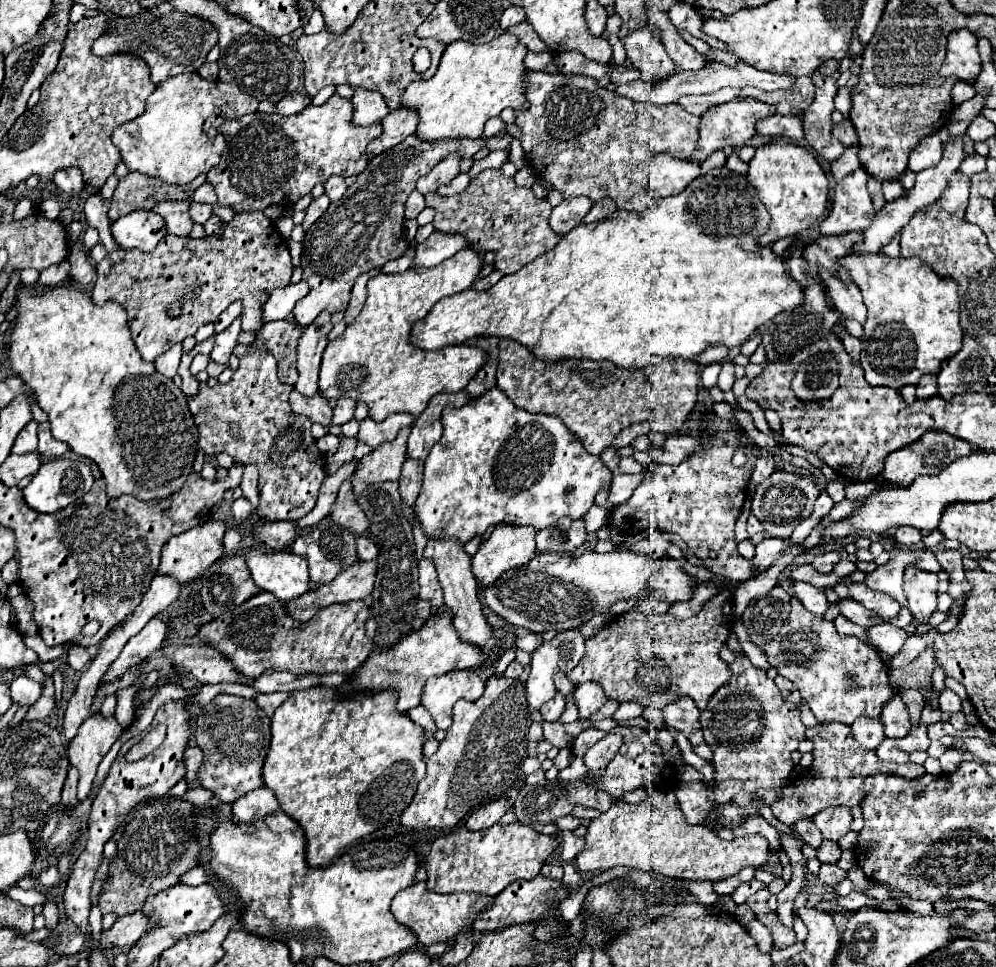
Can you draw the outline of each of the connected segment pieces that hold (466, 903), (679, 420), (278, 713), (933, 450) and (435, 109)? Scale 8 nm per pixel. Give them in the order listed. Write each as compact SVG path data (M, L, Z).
M424 881L415 882L409 888L401 890L393 902L391 902L391 912L397 918L399 924L407 926L419 942L423 944L433 944L433 942L455 942L455 936L465 930L473 920L475 914L491 902L489 896L473 896L471 892L455 892L455 894L437 894L425 888Z
M503 338L499 340L497 386L517 408L559 416L577 434L587 452L601 454L623 428L635 422L647 420L653 430L665 434L683 426L697 402L697 364L693 360L669 358L669 366L665 366L649 364L643 370L623 370L611 362L591 360L541 362L519 342Z
M313 686L303 692L291 692L289 700L275 710L271 746L261 776L277 796L281 810L303 828L307 840L305 860L311 868L329 866L351 842L385 826L397 826L399 814L411 804L417 784L425 778L421 726L411 722L407 714L399 714L395 704L397 694L391 690L341 700L335 688Z
M929 432L925 434L921 440L897 450L897 452L891 452L887 458L885 458L885 468L881 472L879 478L875 480L869 480L865 484L853 484L853 482L845 482L845 494L847 498L865 498L869 496L877 486L885 486L885 484L893 484L893 486L899 486L899 488L907 488L911 486L911 482L919 476L919 474L939 474L945 466L949 466L951 462L955 462L957 458L961 456L967 456L971 454L971 446L967 442L961 442L949 434L941 434L941 432Z
M501 34L487 44L451 42L441 58L437 74L431 80L411 82L401 96L401 106L419 114L417 136L423 142L475 140L483 136L485 122L499 116L501 110L528 109L530 103L525 102L523 92L527 72L523 66L525 54L527 48L513 34Z

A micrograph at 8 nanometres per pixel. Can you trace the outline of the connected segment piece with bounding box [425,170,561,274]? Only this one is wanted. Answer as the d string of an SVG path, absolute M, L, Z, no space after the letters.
M483 170L469 182L463 194L451 198L431 192L425 196L425 204L437 212L433 220L435 230L463 234L471 242L471 248L495 252L497 270L505 274L521 270L525 264L553 250L553 246L561 240L561 236L557 238L557 234L549 228L551 204L545 198L535 198L531 188L515 188L513 180L503 176L501 170Z

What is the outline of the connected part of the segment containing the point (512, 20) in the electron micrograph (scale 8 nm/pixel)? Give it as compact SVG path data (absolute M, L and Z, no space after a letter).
M509 6L509 8L503 12L499 24L501 24L501 28L509 28L509 26L519 24L519 22L523 22L523 20L525 20L525 10L519 8L519 6Z

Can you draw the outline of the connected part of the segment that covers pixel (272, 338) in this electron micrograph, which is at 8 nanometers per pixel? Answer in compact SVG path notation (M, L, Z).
M277 320L277 322L267 322L259 332L255 342L249 346L237 346L235 356L241 358L241 354L251 352L255 348L267 348L277 360L279 366L279 380L285 384L295 384L297 382L297 368L295 368L295 358L297 358L297 342L303 334L303 328L299 328L291 320Z

